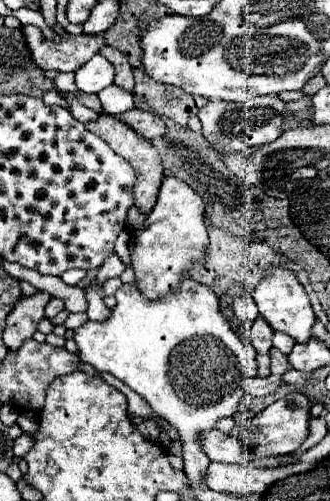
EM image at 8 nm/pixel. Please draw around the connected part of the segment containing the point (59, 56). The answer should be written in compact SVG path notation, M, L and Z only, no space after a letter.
M23 26L27 46L31 48L31 56L43 70L59 70L59 72L71 72L83 66L87 60L93 58L103 46L103 36L57 36L55 40L47 40L43 32L37 26Z

